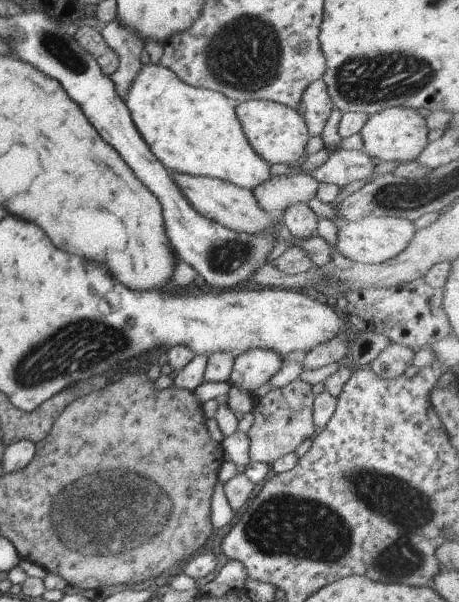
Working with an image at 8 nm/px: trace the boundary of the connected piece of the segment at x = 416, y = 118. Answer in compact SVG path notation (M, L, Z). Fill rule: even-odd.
M400 106L389 107L372 114L359 131L364 153L368 154L369 158L376 157L382 162L414 159L427 144L426 133L428 131L424 118L424 112Z

